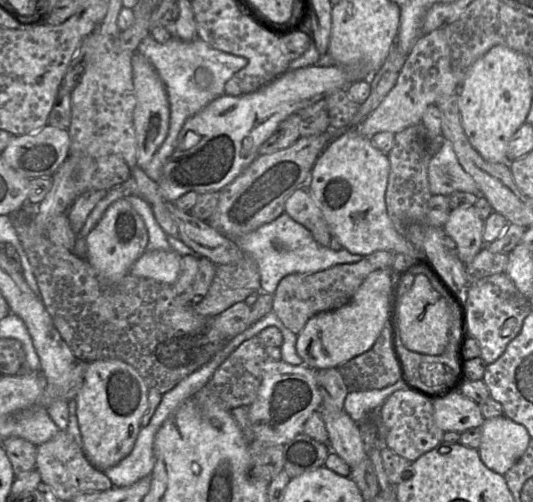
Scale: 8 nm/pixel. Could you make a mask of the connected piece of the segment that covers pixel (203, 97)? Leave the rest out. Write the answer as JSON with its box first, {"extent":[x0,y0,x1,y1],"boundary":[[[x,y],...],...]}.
{"extent":[137,35,248,182],"boundary":[[[148,35],[140,43],[137,51],[144,55],[156,69],[165,86],[170,105],[170,124],[167,137],[149,164],[143,169],[151,180],[157,182],[161,177],[164,165],[176,148],[178,134],[187,119],[222,96],[227,81],[246,67],[248,61],[244,57],[217,50],[199,37],[192,41],[183,41],[172,37],[170,41],[162,44],[157,42],[152,35]]]}

